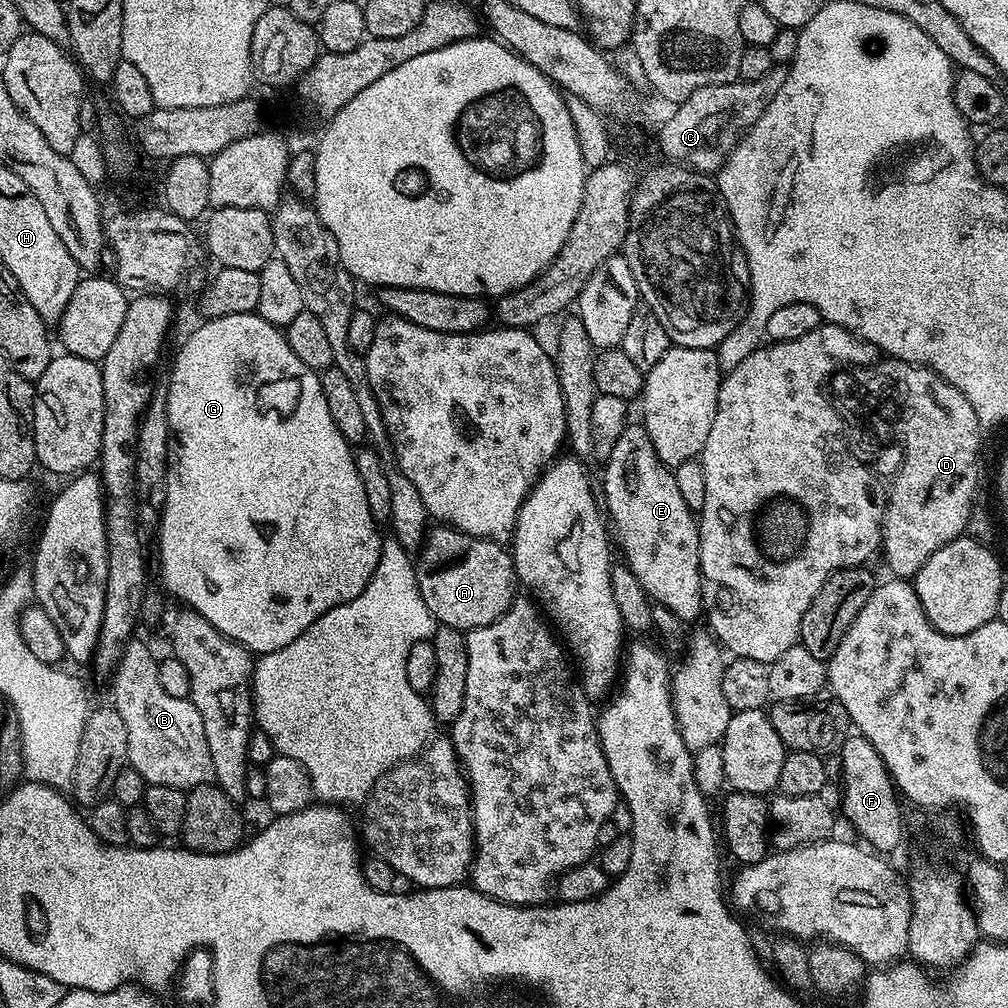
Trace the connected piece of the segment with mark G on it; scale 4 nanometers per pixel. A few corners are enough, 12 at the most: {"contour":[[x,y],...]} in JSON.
{"contour":[[256,312],[166,395],[163,591],[253,654],[380,561],[318,372]]}

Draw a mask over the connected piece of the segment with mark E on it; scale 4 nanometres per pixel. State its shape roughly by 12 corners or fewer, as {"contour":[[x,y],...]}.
{"contour":[[643,423],[602,500],[623,563],[683,622],[704,608],[698,516]]}

